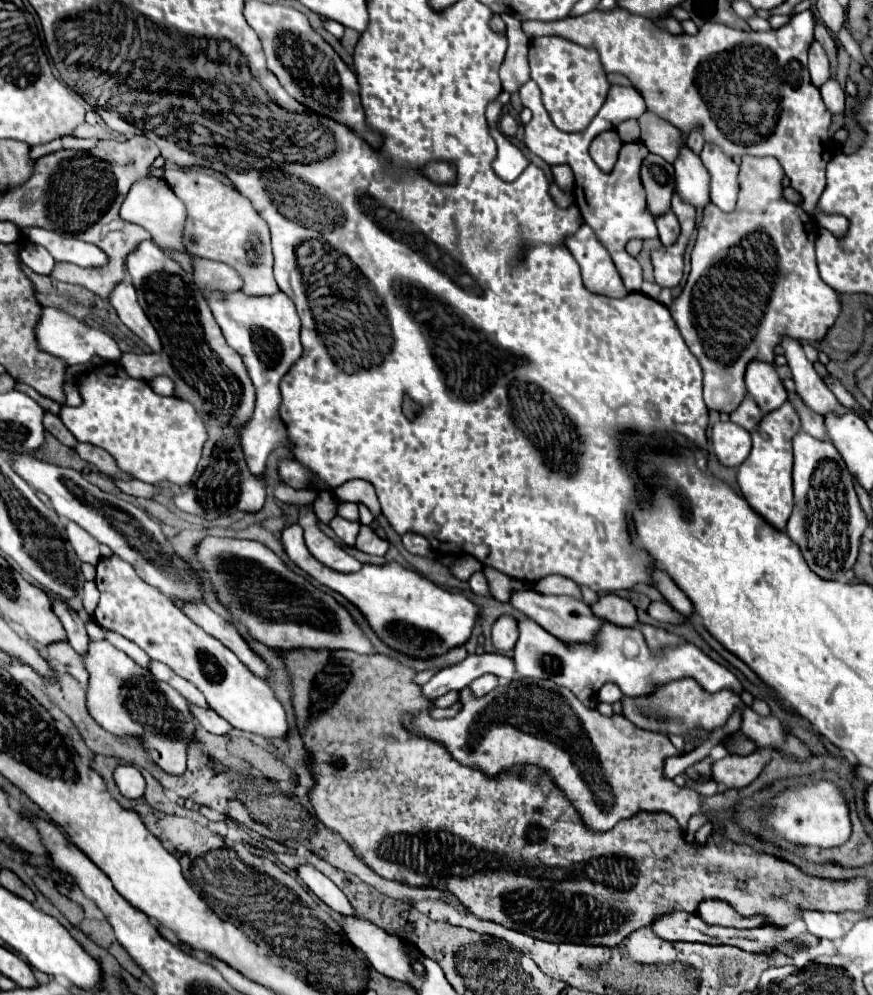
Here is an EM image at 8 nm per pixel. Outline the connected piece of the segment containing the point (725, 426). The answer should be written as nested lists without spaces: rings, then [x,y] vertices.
[[[718,422],[712,426],[710,434],[712,450],[718,462],[726,468],[736,468],[750,454],[750,432],[734,422]]]

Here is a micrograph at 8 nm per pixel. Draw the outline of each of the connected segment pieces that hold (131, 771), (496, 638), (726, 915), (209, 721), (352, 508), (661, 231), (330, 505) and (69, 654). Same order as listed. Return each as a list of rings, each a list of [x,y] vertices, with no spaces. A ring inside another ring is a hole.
[[[118,766],[116,772],[114,772],[114,778],[116,778],[116,784],[118,784],[122,796],[132,798],[132,800],[144,796],[146,782],[144,782],[142,774],[138,772],[138,768],[134,768],[134,766]]]
[[[500,616],[492,626],[492,644],[496,652],[508,654],[518,640],[518,626],[512,616]]]
[[[702,902],[698,906],[698,916],[706,922],[706,924],[718,924],[718,926],[732,926],[732,928],[756,928],[764,924],[762,916],[754,916],[754,918],[744,918],[740,916],[736,910],[732,910],[732,906],[728,906],[726,902]]]
[[[190,704],[190,708],[192,708],[194,718],[204,726],[204,730],[208,730],[210,734],[216,734],[216,736],[230,736],[232,726],[224,718],[220,718],[214,710],[204,710],[194,704]]]
[[[342,502],[338,506],[338,516],[346,518],[346,520],[358,520],[358,506],[356,504],[348,504],[348,502]]]
[[[668,212],[668,214],[660,214],[660,218],[654,218],[656,222],[656,228],[658,228],[658,238],[664,246],[670,246],[676,242],[678,234],[680,234],[680,224],[674,216],[674,212]]]
[[[320,491],[313,503],[313,510],[324,524],[328,524],[337,515],[337,506],[338,502],[334,500],[332,492]]]
[[[56,642],[54,646],[48,646],[48,654],[52,664],[58,666],[58,670],[74,676],[84,688],[88,686],[88,672],[84,670],[84,660],[72,650],[72,646],[68,646],[68,642]]]

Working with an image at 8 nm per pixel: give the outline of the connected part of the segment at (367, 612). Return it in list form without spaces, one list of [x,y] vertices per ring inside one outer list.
[[[298,524],[282,530],[282,544],[286,554],[292,558],[292,562],[298,564],[298,568],[302,568],[308,576],[316,578],[320,584],[342,594],[350,604],[354,604],[362,612],[374,634],[386,646],[402,652],[404,656],[430,660],[434,656],[442,656],[452,648],[466,644],[472,636],[480,610],[461,592],[442,590],[424,576],[420,576],[418,572],[404,570],[396,562],[390,562],[386,566],[364,564],[362,570],[356,572],[356,576],[334,572],[322,566],[306,550],[302,528]]]

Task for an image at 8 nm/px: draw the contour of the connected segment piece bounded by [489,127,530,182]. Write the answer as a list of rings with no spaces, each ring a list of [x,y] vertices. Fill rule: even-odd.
[[[489,127],[489,132],[497,145],[496,158],[494,158],[494,164],[492,164],[492,168],[496,170],[496,176],[504,178],[504,182],[516,180],[526,170],[526,166],[530,162],[498,128]]]

